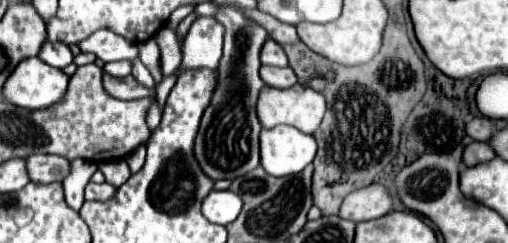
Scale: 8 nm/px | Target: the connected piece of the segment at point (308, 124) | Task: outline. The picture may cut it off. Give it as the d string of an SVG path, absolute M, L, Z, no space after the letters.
M302 84L286 90L266 86L258 98L258 118L262 128L290 124L306 134L314 134L320 128L324 112L324 96Z

